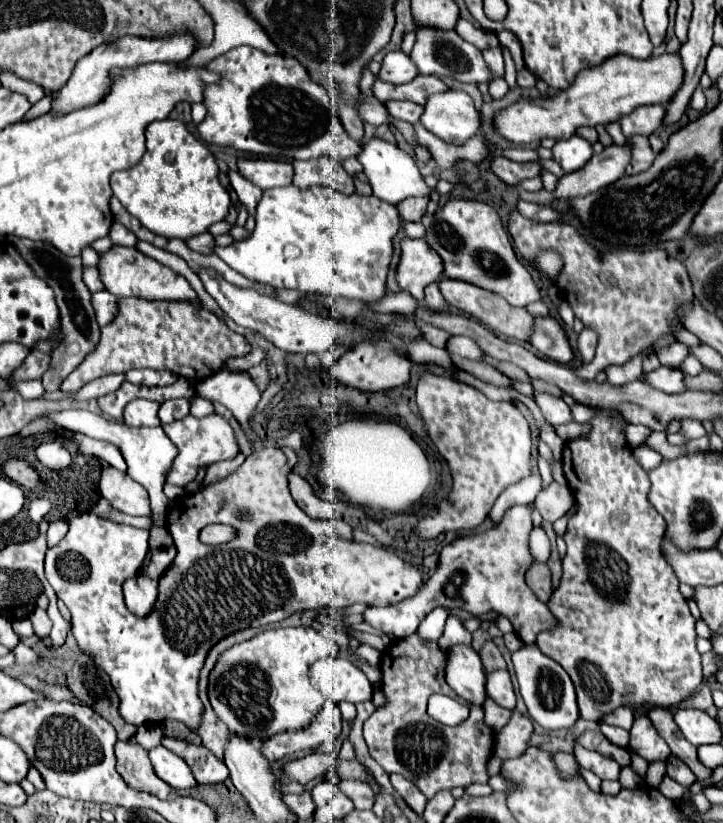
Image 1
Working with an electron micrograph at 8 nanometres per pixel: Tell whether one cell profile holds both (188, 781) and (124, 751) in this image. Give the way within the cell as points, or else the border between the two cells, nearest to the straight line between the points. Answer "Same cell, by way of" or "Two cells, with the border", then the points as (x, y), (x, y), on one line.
Two cells, with the border (148, 751), (155, 774), (161, 780), (170, 784), (177, 793)

